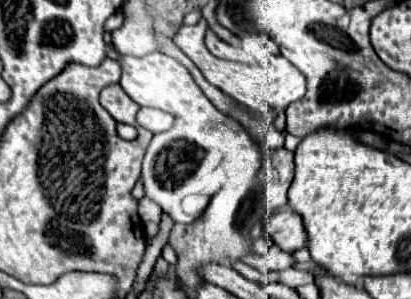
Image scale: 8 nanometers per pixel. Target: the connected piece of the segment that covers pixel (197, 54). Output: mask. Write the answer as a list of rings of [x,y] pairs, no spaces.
[[[201,19],[197,25],[183,25],[177,35],[175,35],[175,45],[197,65],[197,69],[203,73],[203,77],[221,89],[225,95],[235,99],[239,105],[245,105],[257,113],[267,115],[269,109],[285,109],[289,103],[303,99],[307,85],[305,85],[305,75],[293,67],[285,57],[275,57],[271,67],[261,67],[261,65],[245,65],[245,63],[235,63],[235,61],[225,61],[217,59],[215,55],[209,53],[205,47],[205,25],[207,21]]]

